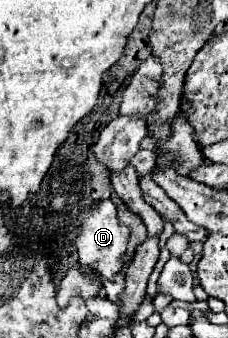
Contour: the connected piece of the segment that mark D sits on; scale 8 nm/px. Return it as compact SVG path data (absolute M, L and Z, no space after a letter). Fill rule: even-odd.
M99 200L95 204L91 204L89 214L85 218L85 222L81 224L81 232L75 238L75 246L77 246L77 254L79 260L93 260L95 262L95 270L107 278L113 280L117 274L123 272L123 268L127 268L127 264L131 262L131 258L125 258L127 252L127 242L129 242L129 228L123 226L117 218L117 208L111 200Z

